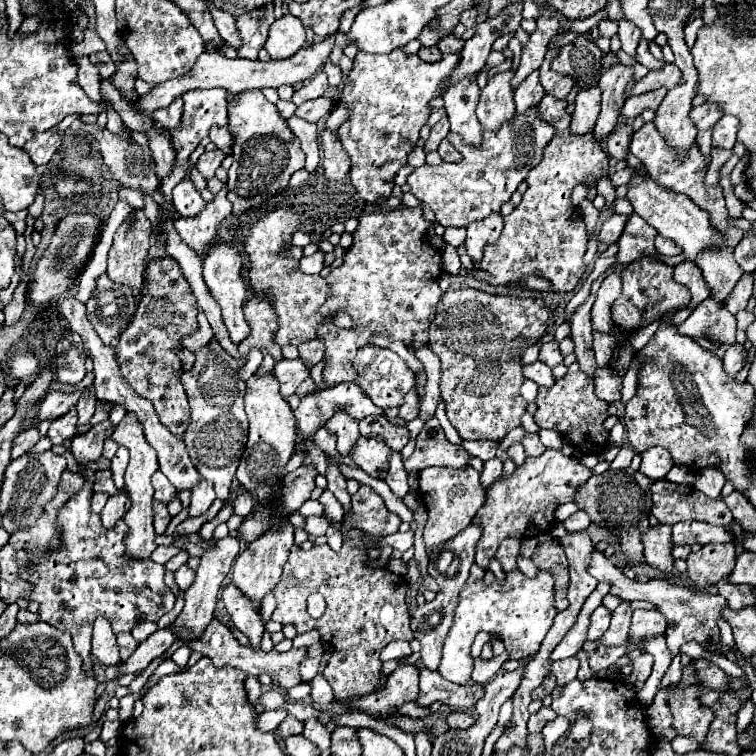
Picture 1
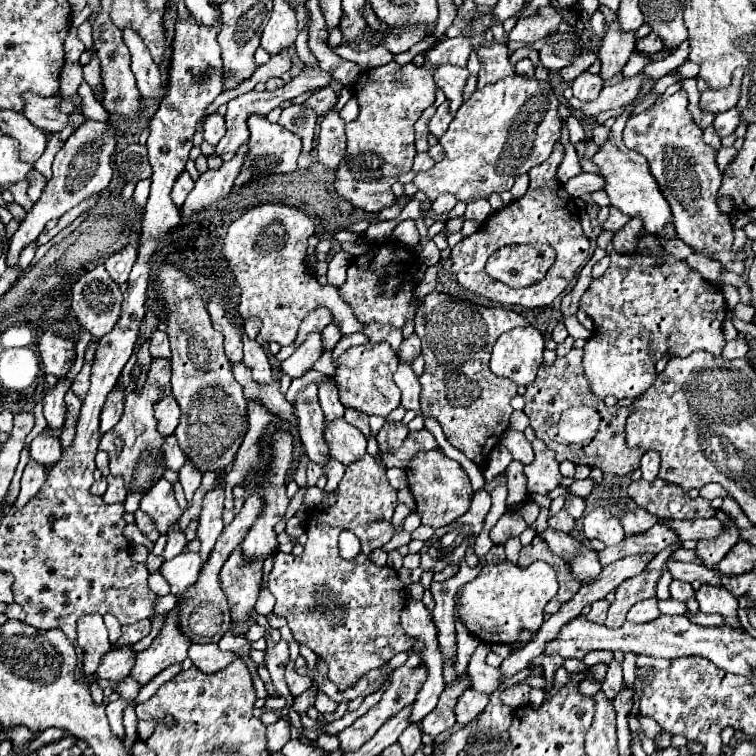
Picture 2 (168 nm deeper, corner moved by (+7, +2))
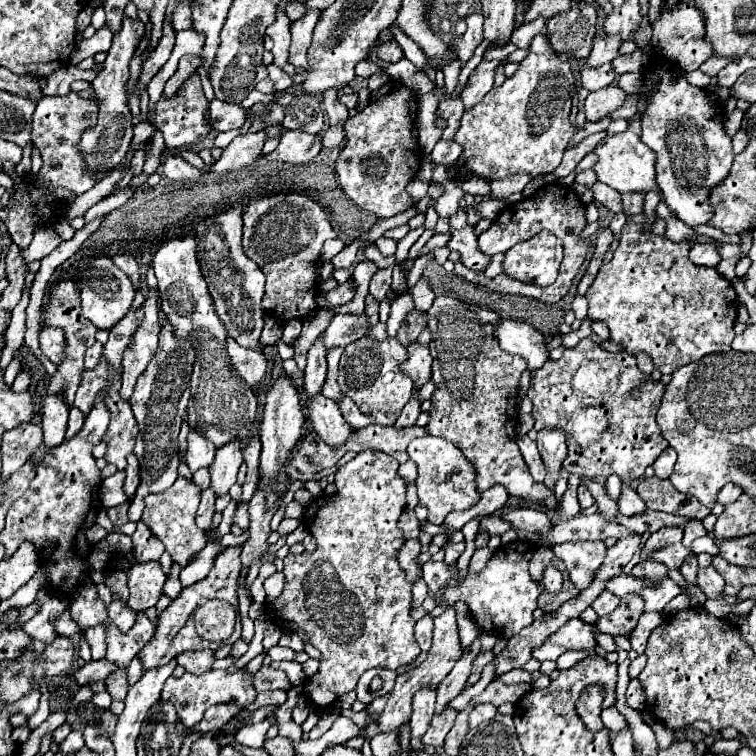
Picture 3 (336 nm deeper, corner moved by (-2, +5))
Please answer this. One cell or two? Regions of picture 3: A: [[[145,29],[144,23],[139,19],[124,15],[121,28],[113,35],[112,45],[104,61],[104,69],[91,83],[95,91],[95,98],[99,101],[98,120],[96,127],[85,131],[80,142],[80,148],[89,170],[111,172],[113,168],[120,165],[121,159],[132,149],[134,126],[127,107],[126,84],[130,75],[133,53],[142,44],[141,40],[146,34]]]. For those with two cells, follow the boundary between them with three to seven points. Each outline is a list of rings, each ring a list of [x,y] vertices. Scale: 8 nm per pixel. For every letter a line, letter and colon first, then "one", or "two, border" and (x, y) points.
A: one

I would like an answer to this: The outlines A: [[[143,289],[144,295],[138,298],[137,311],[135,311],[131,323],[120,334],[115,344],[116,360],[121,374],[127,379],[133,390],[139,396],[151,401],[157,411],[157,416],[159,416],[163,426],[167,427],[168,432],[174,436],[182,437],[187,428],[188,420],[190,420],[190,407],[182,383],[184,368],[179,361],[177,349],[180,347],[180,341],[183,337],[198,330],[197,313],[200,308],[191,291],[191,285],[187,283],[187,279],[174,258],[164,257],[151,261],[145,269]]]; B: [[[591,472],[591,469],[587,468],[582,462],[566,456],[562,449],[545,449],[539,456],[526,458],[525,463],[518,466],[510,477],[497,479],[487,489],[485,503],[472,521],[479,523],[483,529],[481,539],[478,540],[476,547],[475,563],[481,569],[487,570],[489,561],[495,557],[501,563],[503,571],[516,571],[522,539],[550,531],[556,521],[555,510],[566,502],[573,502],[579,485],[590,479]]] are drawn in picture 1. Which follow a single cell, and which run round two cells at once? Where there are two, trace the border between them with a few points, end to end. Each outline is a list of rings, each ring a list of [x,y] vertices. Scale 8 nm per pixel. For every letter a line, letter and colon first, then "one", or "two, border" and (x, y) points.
A: one
B: two, border (521, 539), (517, 536), (508, 536), (498, 546), (494, 556)

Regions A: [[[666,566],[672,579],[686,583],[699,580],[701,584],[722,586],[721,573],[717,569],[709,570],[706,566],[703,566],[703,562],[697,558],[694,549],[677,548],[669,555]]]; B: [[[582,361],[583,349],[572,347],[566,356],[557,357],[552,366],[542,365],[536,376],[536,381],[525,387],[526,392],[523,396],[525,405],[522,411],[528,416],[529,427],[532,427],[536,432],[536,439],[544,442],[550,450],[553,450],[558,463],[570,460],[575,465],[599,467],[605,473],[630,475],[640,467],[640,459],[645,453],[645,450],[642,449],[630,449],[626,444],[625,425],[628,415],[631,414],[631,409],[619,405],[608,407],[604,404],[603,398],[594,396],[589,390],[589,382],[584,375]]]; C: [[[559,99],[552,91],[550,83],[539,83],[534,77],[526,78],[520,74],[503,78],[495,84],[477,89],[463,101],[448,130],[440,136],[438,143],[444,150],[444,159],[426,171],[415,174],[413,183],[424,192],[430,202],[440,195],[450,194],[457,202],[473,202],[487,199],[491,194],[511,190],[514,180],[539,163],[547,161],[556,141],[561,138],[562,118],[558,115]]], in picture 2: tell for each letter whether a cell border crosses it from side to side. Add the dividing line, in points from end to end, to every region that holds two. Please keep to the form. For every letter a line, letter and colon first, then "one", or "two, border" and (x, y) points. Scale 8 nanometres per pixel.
A: two, border (668, 560), (685, 562), (702, 564)
B: one
C: one

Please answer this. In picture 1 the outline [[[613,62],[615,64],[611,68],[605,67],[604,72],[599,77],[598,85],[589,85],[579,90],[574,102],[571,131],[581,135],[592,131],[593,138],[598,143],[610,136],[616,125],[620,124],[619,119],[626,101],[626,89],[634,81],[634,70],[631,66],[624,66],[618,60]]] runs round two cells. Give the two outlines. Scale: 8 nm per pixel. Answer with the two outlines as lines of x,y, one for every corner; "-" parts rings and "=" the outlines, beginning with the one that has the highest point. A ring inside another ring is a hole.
618,60
613,62
615,64
611,68
605,67
598,80
602,100
599,117
592,131
593,138
598,143
610,136
616,125
620,124
619,119
626,101
626,89
634,81
634,70
631,66
624,66
=
589,85
577,92
572,113
571,131
583,135
593,131
599,117
602,94
598,85

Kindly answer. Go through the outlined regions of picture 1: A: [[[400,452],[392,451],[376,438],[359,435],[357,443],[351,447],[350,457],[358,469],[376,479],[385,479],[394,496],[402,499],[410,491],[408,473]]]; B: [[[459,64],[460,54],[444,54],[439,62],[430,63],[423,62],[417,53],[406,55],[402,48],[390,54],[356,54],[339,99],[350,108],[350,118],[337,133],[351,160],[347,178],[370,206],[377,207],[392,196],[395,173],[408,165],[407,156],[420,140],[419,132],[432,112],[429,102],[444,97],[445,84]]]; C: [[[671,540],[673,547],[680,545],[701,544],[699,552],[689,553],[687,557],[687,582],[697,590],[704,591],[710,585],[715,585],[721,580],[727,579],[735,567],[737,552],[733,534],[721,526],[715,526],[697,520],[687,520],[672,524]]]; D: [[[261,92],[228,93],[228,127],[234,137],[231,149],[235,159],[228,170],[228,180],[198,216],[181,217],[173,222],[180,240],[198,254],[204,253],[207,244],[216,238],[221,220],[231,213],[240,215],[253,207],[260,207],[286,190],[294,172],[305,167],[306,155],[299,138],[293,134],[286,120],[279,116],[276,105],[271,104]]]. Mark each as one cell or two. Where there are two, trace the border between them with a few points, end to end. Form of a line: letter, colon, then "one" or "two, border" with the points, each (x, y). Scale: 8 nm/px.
A: two, border (391, 450), (387, 456), (388, 469), (385, 478)
B: one
C: two, border (732, 543), (712, 542), (702, 546)
D: two, border (226, 184), (227, 199), (231, 204), (232, 212)

